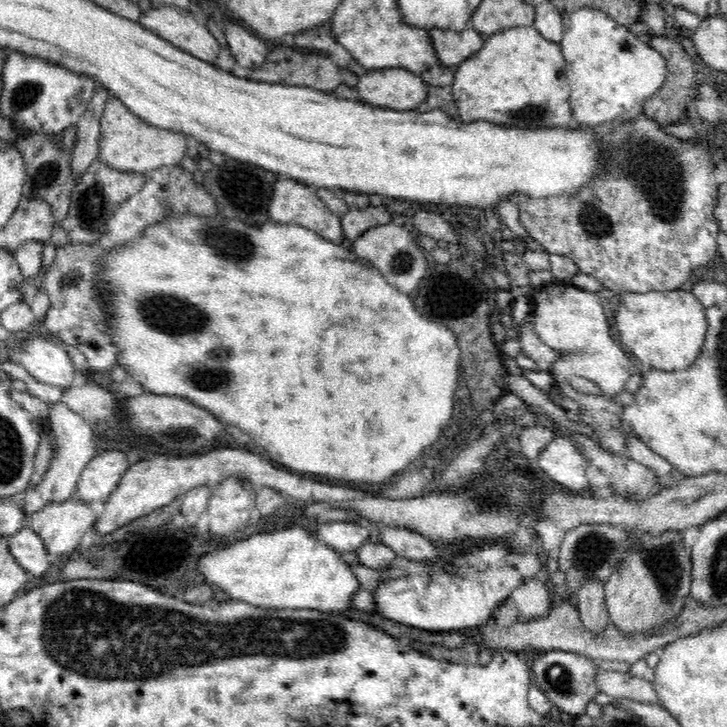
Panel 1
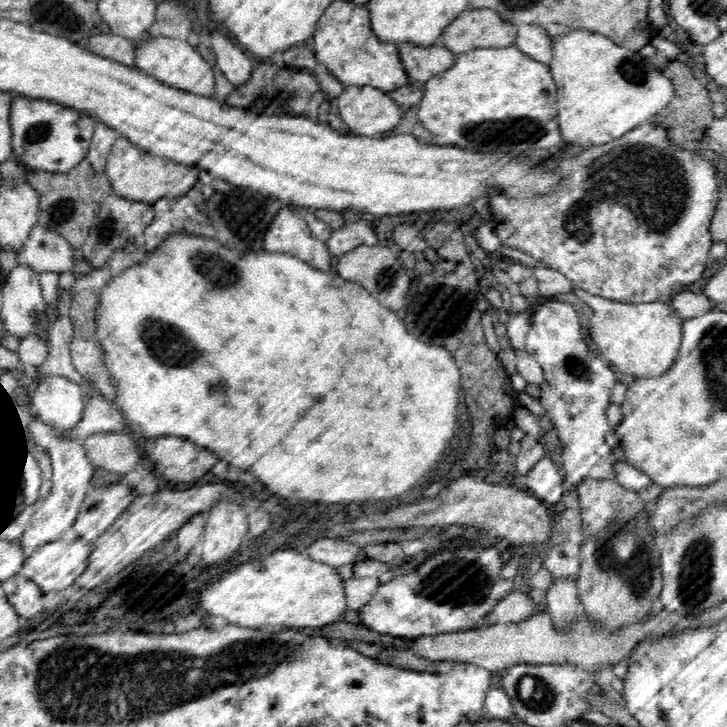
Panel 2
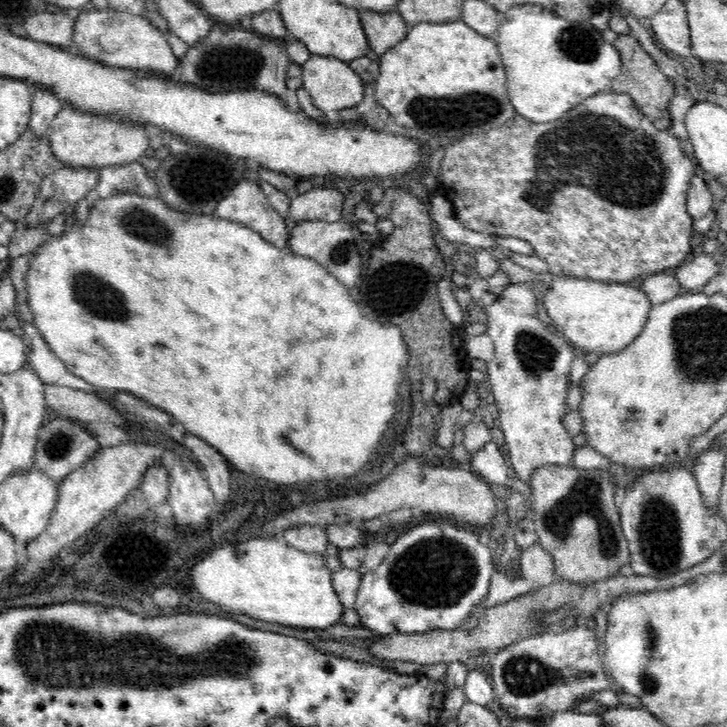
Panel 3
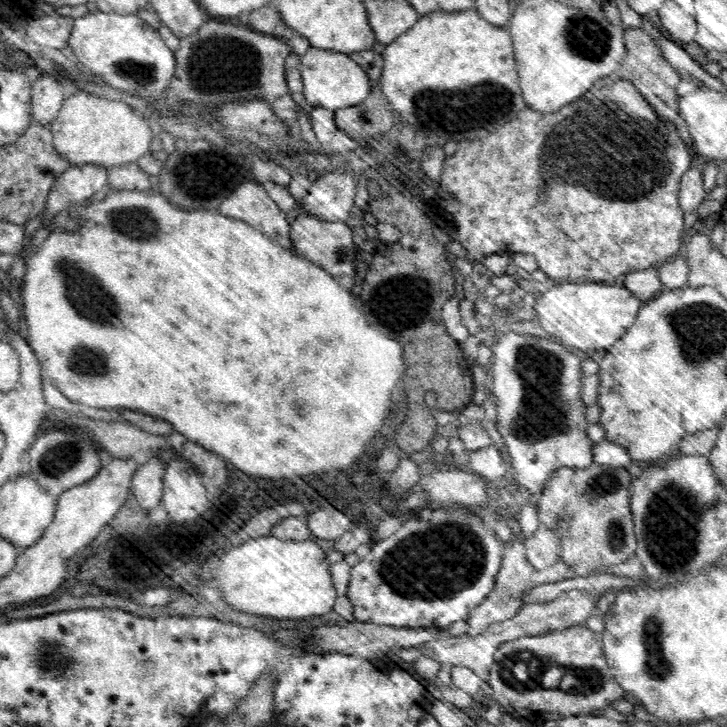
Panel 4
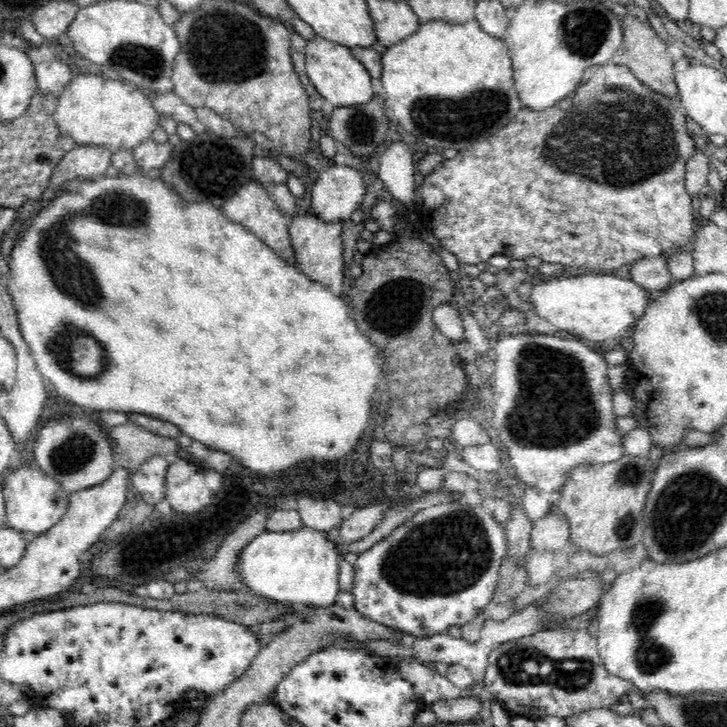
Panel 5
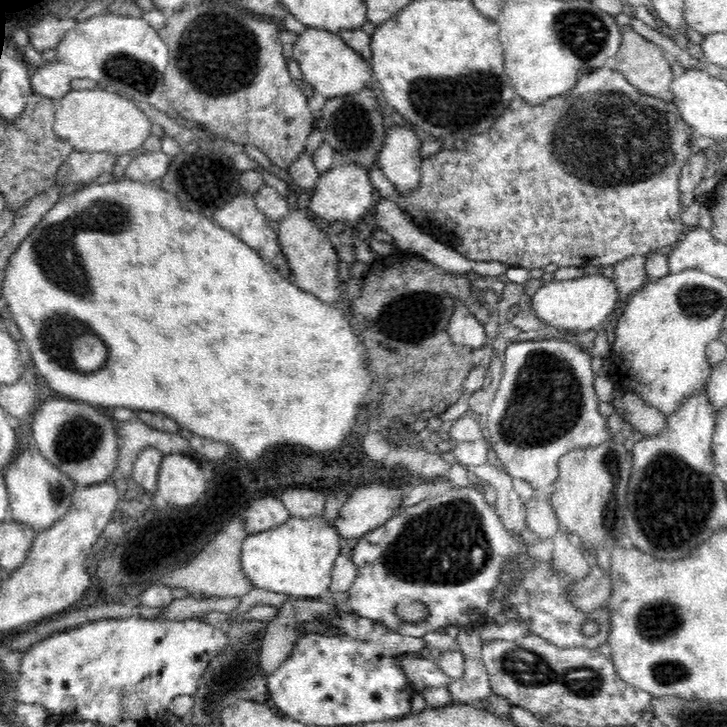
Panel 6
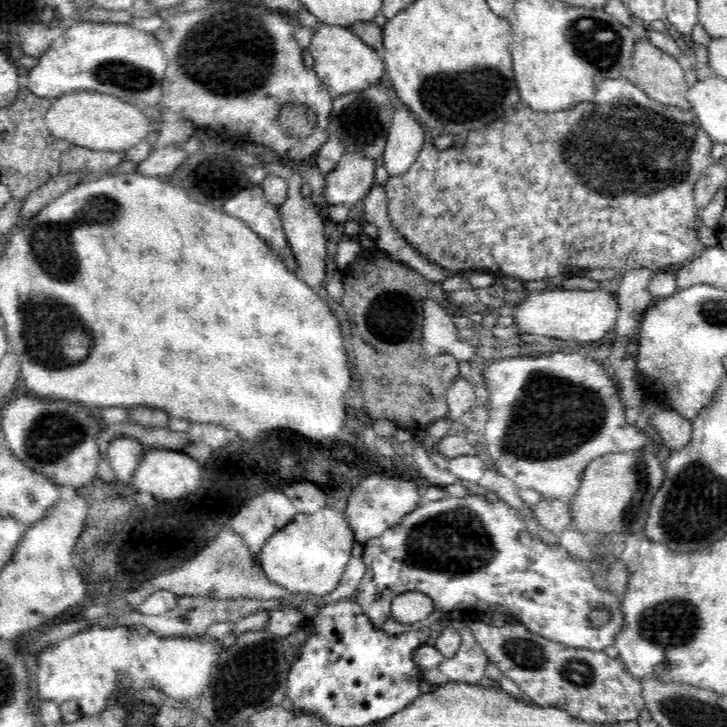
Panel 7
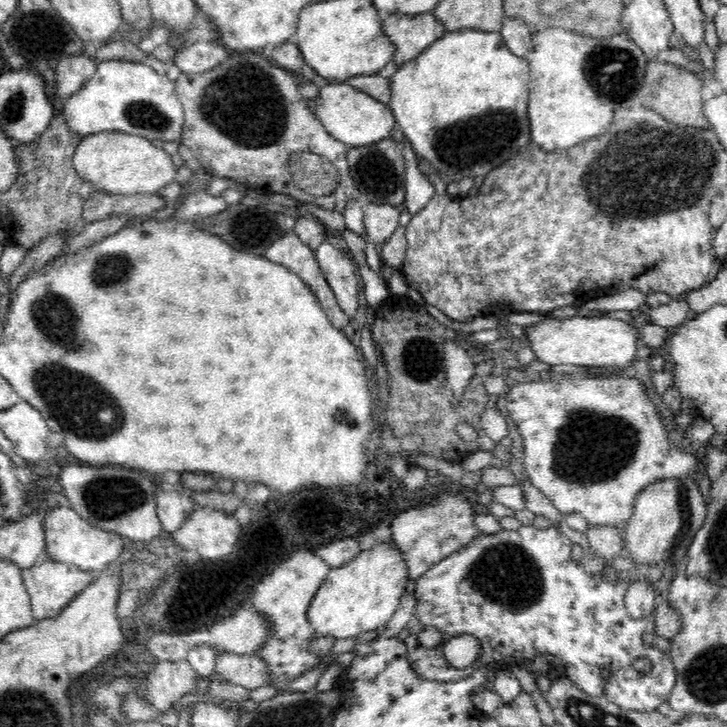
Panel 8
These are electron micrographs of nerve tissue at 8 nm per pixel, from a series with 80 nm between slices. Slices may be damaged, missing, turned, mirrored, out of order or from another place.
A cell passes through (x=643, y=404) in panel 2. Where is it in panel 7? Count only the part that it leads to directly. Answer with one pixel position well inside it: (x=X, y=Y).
(x=685, y=337)

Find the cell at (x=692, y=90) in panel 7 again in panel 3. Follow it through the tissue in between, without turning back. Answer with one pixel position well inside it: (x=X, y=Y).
(x=722, y=146)

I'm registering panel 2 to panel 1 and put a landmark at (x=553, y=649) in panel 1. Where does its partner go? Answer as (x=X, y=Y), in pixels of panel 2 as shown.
(x=520, y=659)

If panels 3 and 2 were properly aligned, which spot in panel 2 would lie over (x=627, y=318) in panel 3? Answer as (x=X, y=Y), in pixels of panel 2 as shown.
(x=657, y=334)

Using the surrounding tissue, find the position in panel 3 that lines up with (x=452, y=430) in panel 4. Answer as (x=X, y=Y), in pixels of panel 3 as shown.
(x=446, y=426)

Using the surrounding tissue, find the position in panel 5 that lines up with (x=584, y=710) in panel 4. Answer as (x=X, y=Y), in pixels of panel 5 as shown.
(x=575, y=701)

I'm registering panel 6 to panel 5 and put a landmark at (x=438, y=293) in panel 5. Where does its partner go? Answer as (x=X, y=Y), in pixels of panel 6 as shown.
(x=461, y=304)

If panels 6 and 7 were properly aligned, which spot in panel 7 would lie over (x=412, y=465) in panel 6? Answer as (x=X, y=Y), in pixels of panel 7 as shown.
(x=410, y=475)

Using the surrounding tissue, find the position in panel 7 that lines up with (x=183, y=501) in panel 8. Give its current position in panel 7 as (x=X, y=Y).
(x=135, y=436)

